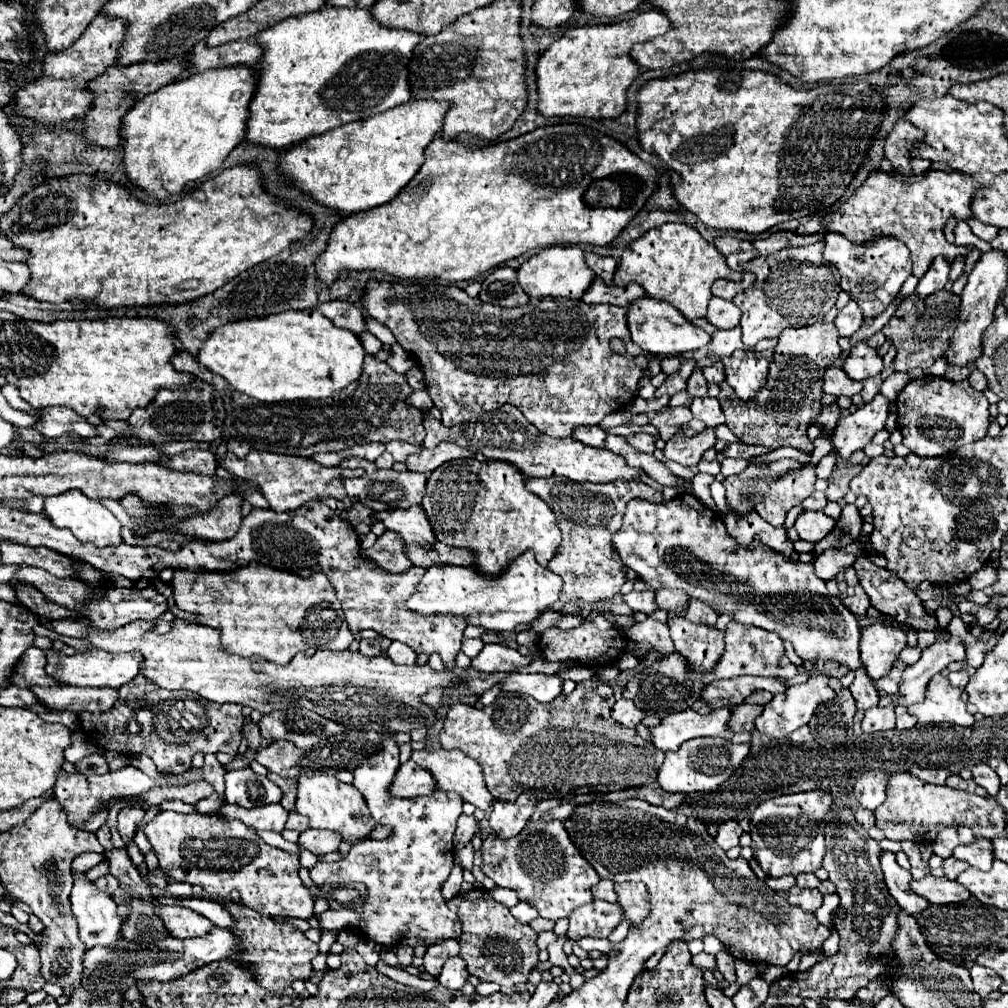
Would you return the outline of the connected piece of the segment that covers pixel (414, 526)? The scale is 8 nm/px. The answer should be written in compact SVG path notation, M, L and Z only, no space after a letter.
M414 505L414 509L390 509L376 513L376 517L386 525L386 529L400 533L406 543L420 545L428 551L436 543L436 533L428 521L426 511L420 505Z

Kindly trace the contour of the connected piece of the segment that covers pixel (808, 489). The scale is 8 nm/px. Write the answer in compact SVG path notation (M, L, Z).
M812 465L786 473L776 483L772 483L772 489L766 493L762 505L754 507L756 513L762 515L762 519L766 519L770 525L782 527L786 513L814 491L814 481L816 475Z

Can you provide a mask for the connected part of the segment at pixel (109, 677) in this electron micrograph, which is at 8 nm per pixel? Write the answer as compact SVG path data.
M92 649L88 653L76 653L76 655L64 655L64 653L48 653L48 665L46 665L46 673L56 677L60 683L64 685L78 685L78 687L122 687L126 683L130 683L138 671L140 671L140 663L142 663L142 655L138 651L130 651L130 653L108 653L102 649Z

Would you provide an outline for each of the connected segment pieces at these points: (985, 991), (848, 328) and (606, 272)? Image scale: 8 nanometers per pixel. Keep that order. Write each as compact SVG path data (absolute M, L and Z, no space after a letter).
M974 965L970 969L970 975L974 981L974 989L976 989L976 993L980 993L982 999L986 999L992 991L1000 989L1000 985L1004 983L1002 977L998 977L998 973L994 973L992 969L986 969L982 965Z
M850 299L848 305L838 311L834 325L838 327L840 337L852 337L862 327L862 311L858 309L858 303L854 299Z
M586 253L586 263L590 265L590 269L594 269L594 273L604 279L606 283L612 283L614 271L616 271L616 259L614 257L602 257L596 253Z

